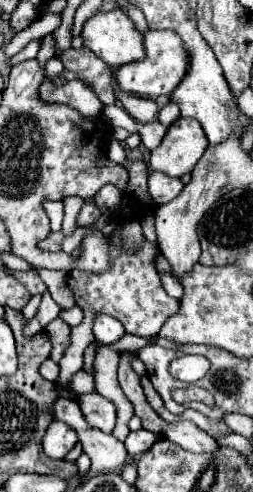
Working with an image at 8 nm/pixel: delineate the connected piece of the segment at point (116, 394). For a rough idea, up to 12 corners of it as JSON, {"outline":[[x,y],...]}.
{"outline":[[98,349],[96,393],[116,405],[112,435],[124,441],[134,405],[118,387],[118,351]]}

